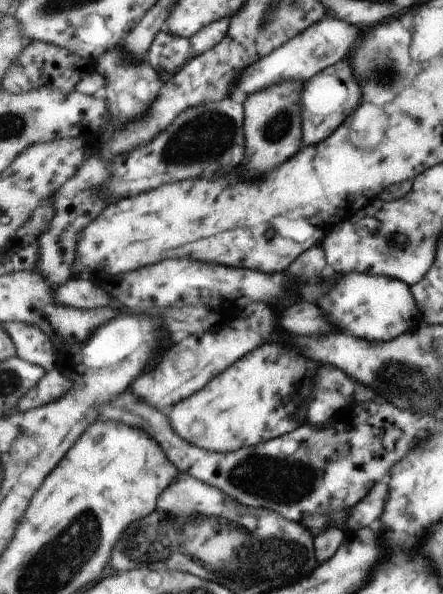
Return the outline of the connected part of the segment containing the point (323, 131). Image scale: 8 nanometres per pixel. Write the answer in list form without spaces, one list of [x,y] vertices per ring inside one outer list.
[[[348,58],[319,71],[309,81],[304,82],[305,89],[302,93],[302,120],[305,135],[304,145],[315,145],[323,140],[329,139],[340,128],[340,125],[347,120],[349,113],[353,113],[363,99],[361,83],[355,77]]]

